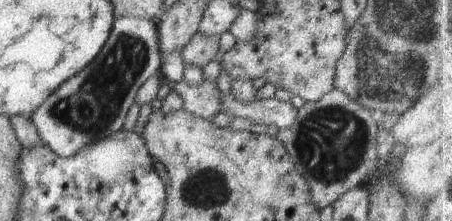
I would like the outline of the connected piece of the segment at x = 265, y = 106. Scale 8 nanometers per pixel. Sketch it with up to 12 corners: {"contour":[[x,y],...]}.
{"contour":[[222,67],[217,78],[222,112],[256,125],[290,128],[297,109],[278,97],[238,102]]}

